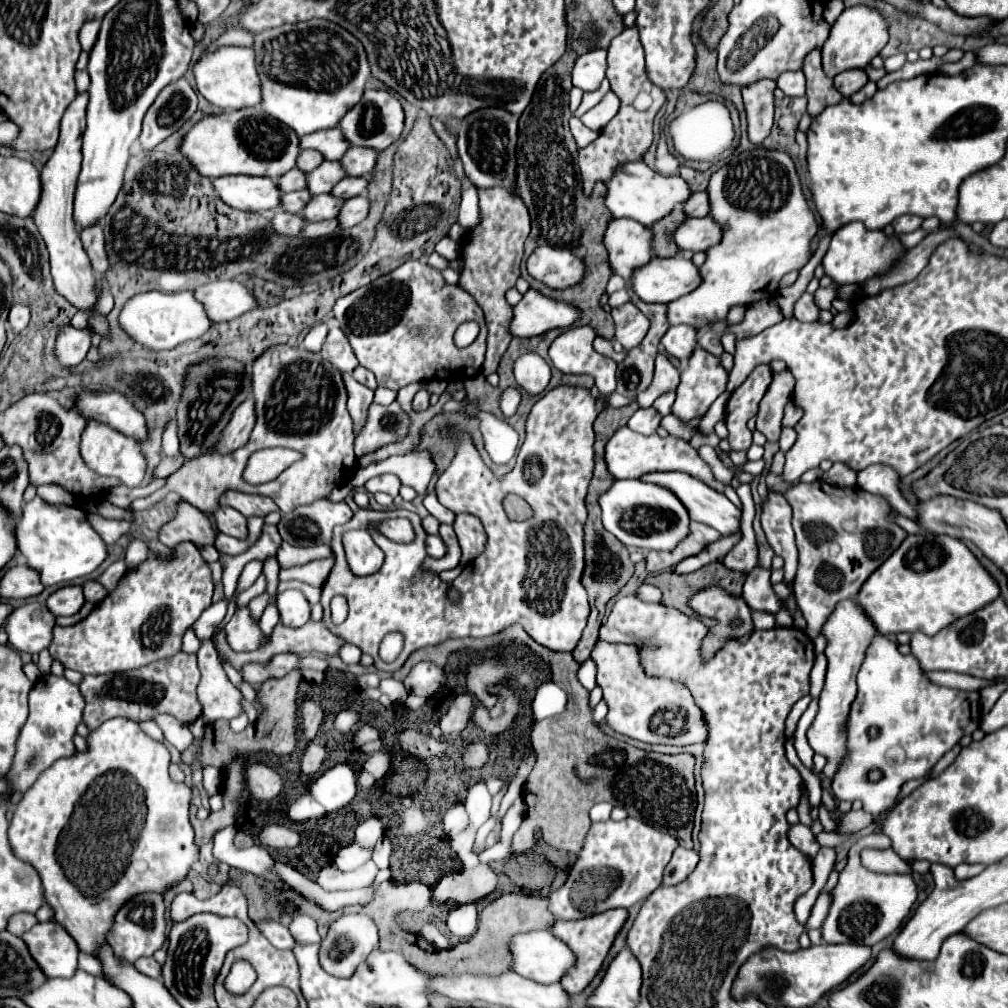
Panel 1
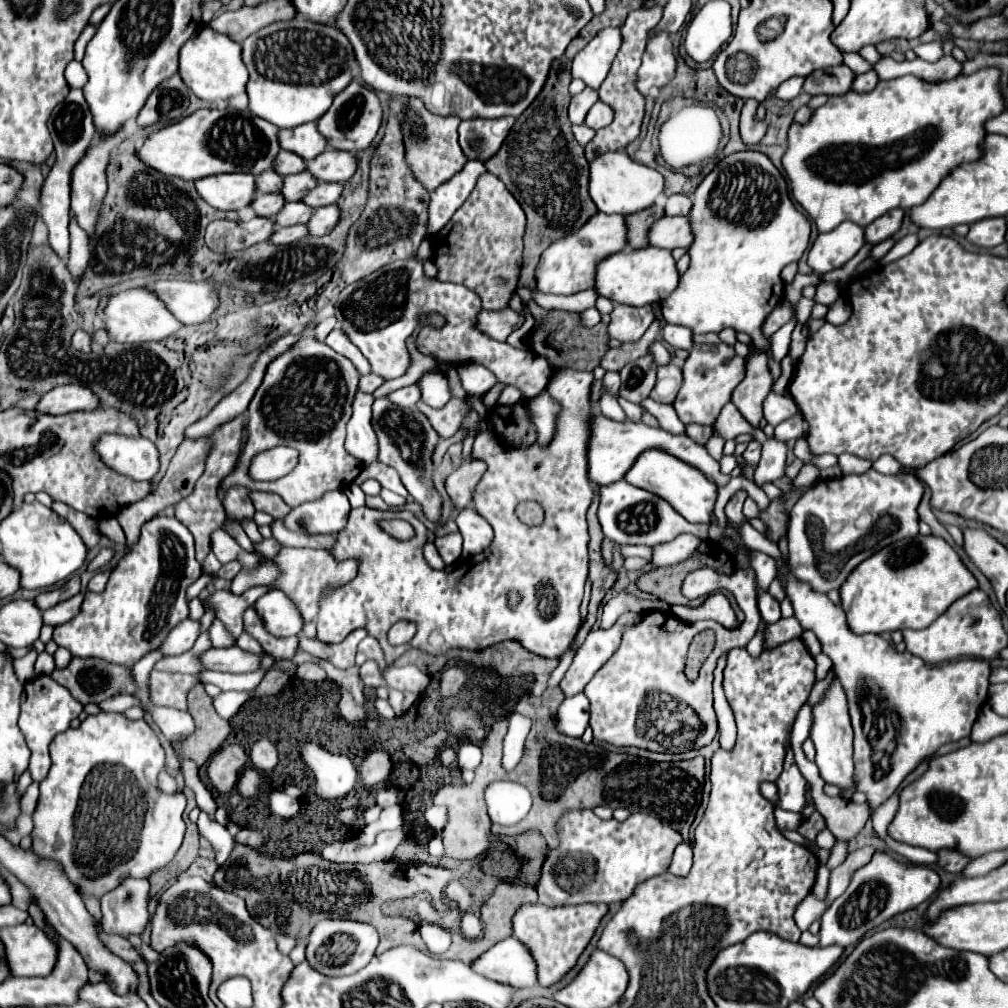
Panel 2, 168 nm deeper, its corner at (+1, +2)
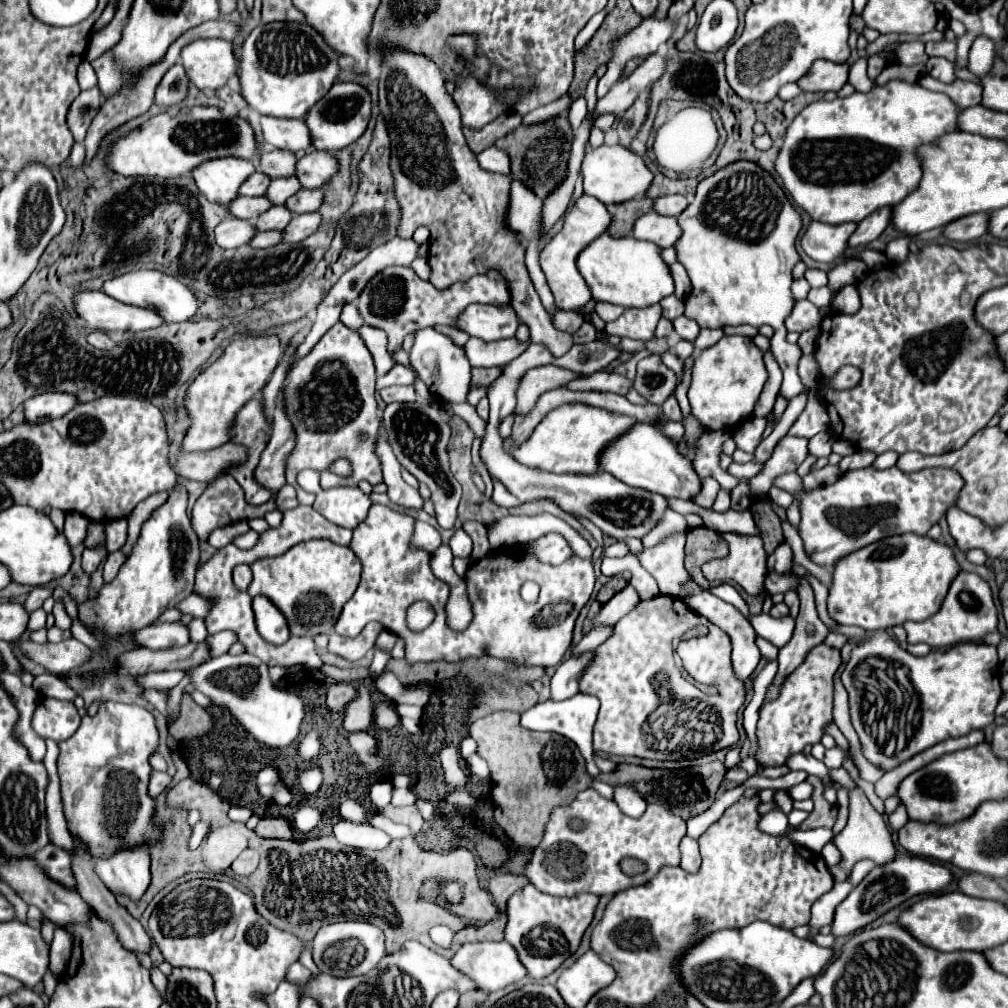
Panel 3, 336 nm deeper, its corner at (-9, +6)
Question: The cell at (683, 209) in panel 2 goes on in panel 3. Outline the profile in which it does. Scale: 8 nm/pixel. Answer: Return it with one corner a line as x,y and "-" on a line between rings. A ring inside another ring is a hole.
666,195
654,201
654,211
666,217
678,217
686,207
688,207
688,201
684,195

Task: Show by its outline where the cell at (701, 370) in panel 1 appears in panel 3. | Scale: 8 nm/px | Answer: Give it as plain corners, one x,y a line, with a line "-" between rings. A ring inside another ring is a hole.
722,337
716,345
704,349
694,361
692,385
688,391
692,415
704,429
730,431
752,415
766,379
768,371
762,361
762,351
750,337

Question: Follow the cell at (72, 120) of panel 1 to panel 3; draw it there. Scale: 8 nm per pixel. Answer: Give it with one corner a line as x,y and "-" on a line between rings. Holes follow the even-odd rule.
98,87
82,91
74,99
74,103
70,105
70,111
68,111
68,127
74,133
76,141
84,141
86,131
88,131
94,115
98,113
100,105
102,105
102,93

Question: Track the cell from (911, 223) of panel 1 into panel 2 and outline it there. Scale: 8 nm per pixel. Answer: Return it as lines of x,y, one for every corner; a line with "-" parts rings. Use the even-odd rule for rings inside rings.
894,209
894,211
886,213
884,217
878,217
878,221
874,221
872,225
866,227
866,243
880,243
880,241
892,237
900,229
904,217
906,217
906,211
902,211
902,209

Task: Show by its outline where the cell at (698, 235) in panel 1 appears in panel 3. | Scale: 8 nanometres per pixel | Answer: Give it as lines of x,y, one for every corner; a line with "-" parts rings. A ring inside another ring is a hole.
648,213
636,221
632,229
632,237
642,241
652,241
660,247
670,247
680,237
680,227
676,217
662,217
656,213

